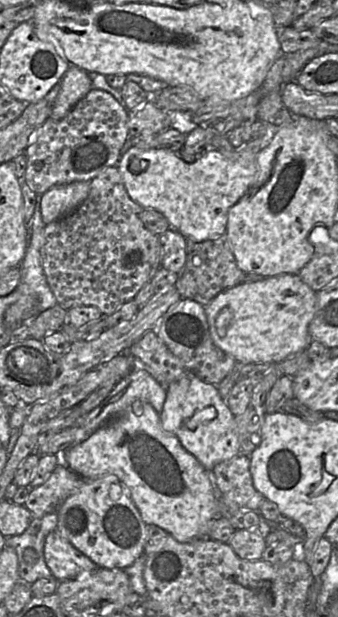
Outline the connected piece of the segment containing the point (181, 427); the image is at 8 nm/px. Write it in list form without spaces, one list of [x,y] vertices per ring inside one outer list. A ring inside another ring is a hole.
[[[192,372],[171,383],[166,388],[166,401],[160,414],[165,431],[178,437],[183,447],[209,472],[223,461],[240,454],[235,416],[216,385],[204,382]]]

